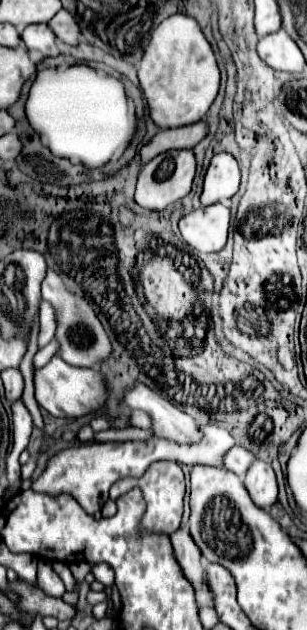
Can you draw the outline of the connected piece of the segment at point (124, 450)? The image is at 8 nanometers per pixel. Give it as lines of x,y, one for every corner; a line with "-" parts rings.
203,425
203,433
205,433
205,437
199,445
177,445
173,441
159,439
159,437
151,437
149,441
127,441
127,443
107,441
107,443
75,445
75,447
65,449
49,459
43,475
37,481
33,481
33,489
37,493
47,493
47,495
69,493
81,503
81,507
87,513
95,515
101,511
103,503
109,499
109,489
117,479
139,477
155,461
169,459
169,461
177,461
183,465
203,463
203,465
219,467
225,451
235,445
235,439
225,429
219,429
215,425

